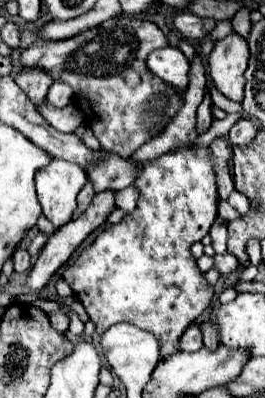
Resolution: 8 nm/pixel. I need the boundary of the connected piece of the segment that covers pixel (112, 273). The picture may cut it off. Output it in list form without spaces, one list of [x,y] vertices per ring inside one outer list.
[[[186,145],[152,161],[144,161],[142,167],[138,167],[138,179],[132,183],[132,187],[138,191],[136,209],[126,213],[120,223],[108,225],[104,231],[100,231],[96,241],[80,253],[80,257],[64,271],[62,277],[82,301],[90,319],[96,323],[98,333],[104,333],[116,323],[128,321],[156,335],[162,351],[160,357],[166,359],[178,351],[178,337],[210,305],[214,295],[214,289],[206,283],[204,273],[200,273],[196,259],[190,253],[192,243],[200,241],[216,219],[218,187],[212,151],[210,147]]]

